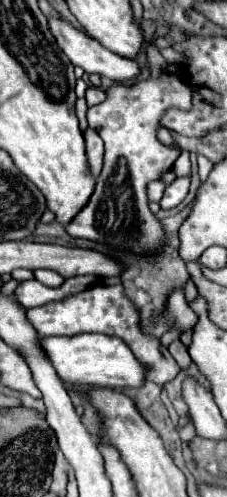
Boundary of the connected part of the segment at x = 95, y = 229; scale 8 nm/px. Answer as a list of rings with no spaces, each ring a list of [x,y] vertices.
[[[163,73],[129,87],[111,85],[105,93],[105,101],[87,111],[89,127],[95,129],[105,143],[103,171],[97,177],[95,191],[87,205],[73,217],[73,223],[67,225],[67,233],[71,237],[107,241],[111,249],[117,251],[137,255],[153,253],[163,241],[163,229],[147,207],[147,183],[159,179],[161,169],[167,171],[173,167],[181,153],[179,147],[163,145],[155,135],[155,127],[173,101],[183,101],[183,109],[189,107],[191,91],[177,75]]]

